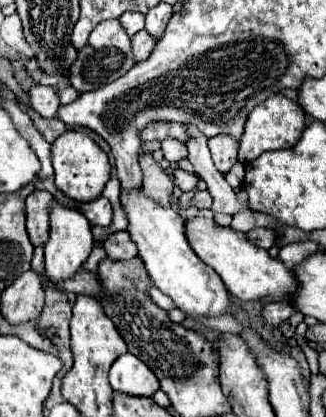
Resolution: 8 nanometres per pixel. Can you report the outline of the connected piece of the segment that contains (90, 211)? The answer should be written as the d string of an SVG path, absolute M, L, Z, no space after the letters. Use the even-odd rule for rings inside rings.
M99 196L97 200L91 200L91 202L85 202L81 204L81 214L93 224L93 226L103 226L107 228L111 224L111 218L113 218L113 208L109 204L107 198Z

